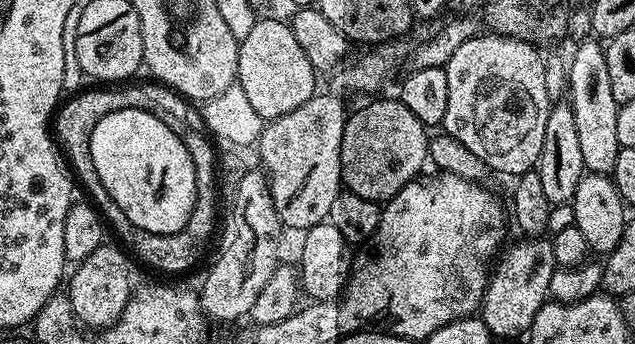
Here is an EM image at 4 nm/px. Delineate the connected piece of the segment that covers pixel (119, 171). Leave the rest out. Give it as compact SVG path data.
M125 109L99 118L90 150L101 184L132 227L151 234L175 234L187 226L195 206L193 154L155 114Z

